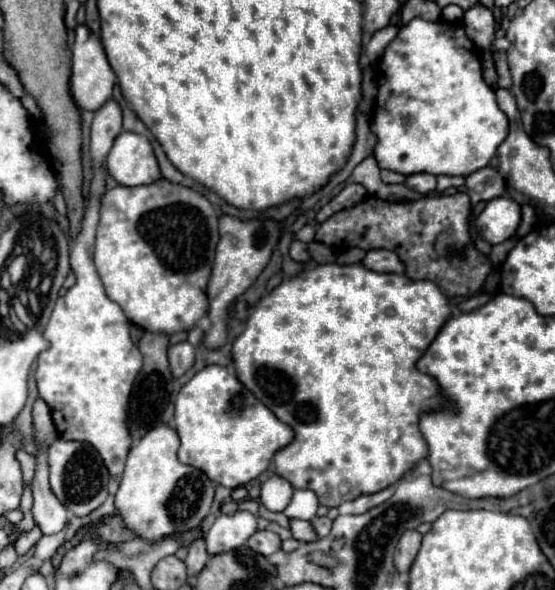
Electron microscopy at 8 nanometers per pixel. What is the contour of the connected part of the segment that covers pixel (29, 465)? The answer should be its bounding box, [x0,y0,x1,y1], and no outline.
[17,450,35,484]

